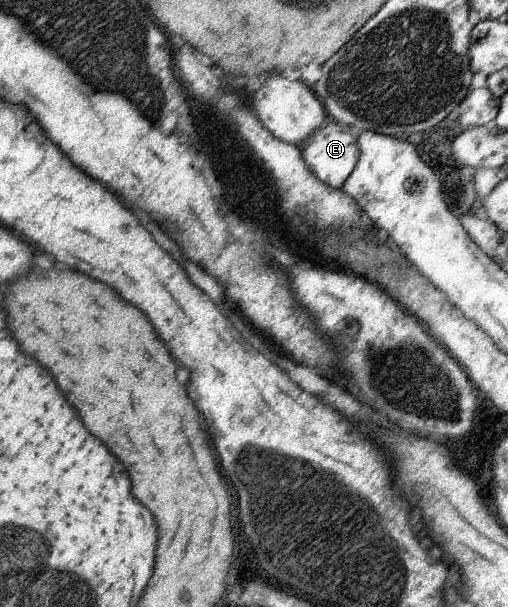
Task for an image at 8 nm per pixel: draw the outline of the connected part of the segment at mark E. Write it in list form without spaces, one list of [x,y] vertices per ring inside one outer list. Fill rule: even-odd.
[[[327,121],[297,146],[310,172],[332,189],[342,188],[360,157],[357,139],[345,128],[345,124],[338,121]]]

